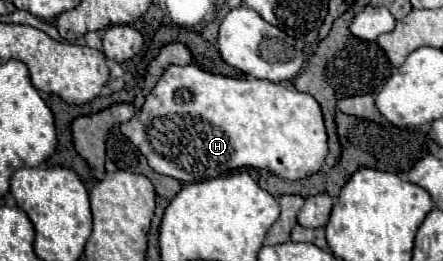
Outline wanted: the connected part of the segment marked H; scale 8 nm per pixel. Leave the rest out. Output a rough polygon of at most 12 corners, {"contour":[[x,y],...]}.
{"contour":[[167,66],[121,124],[181,182],[317,174],[311,94]]}

